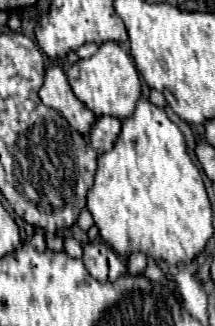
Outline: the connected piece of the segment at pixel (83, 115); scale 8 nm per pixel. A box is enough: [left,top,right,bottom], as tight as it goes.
[38,66,96,134]

